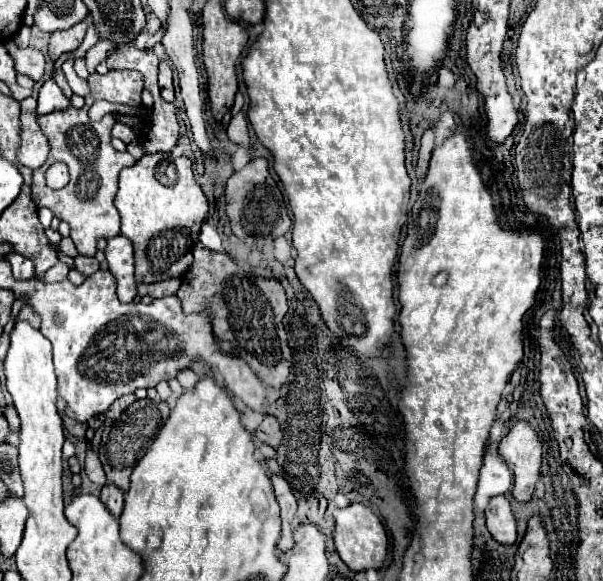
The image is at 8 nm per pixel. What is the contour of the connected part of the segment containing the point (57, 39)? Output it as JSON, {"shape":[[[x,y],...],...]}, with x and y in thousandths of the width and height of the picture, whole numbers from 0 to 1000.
{"shape":[[[133,38],[113,52],[100,52],[100,55],[90,55],[83,62],[83,76],[80,76],[80,93],[86,103],[96,103],[106,90],[119,90],[126,86],[136,69],[139,69],[139,59],[143,59],[143,38]]]}

